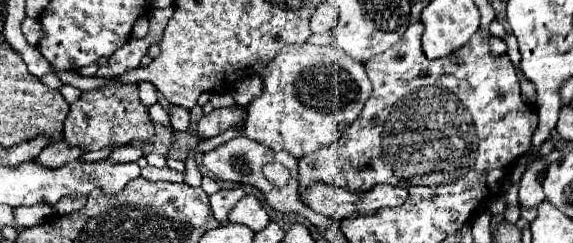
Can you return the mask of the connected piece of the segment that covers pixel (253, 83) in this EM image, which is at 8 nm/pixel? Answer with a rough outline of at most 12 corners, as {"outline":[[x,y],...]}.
{"outline":[[245,76],[235,84],[233,98],[245,108],[261,96],[263,78]]}

